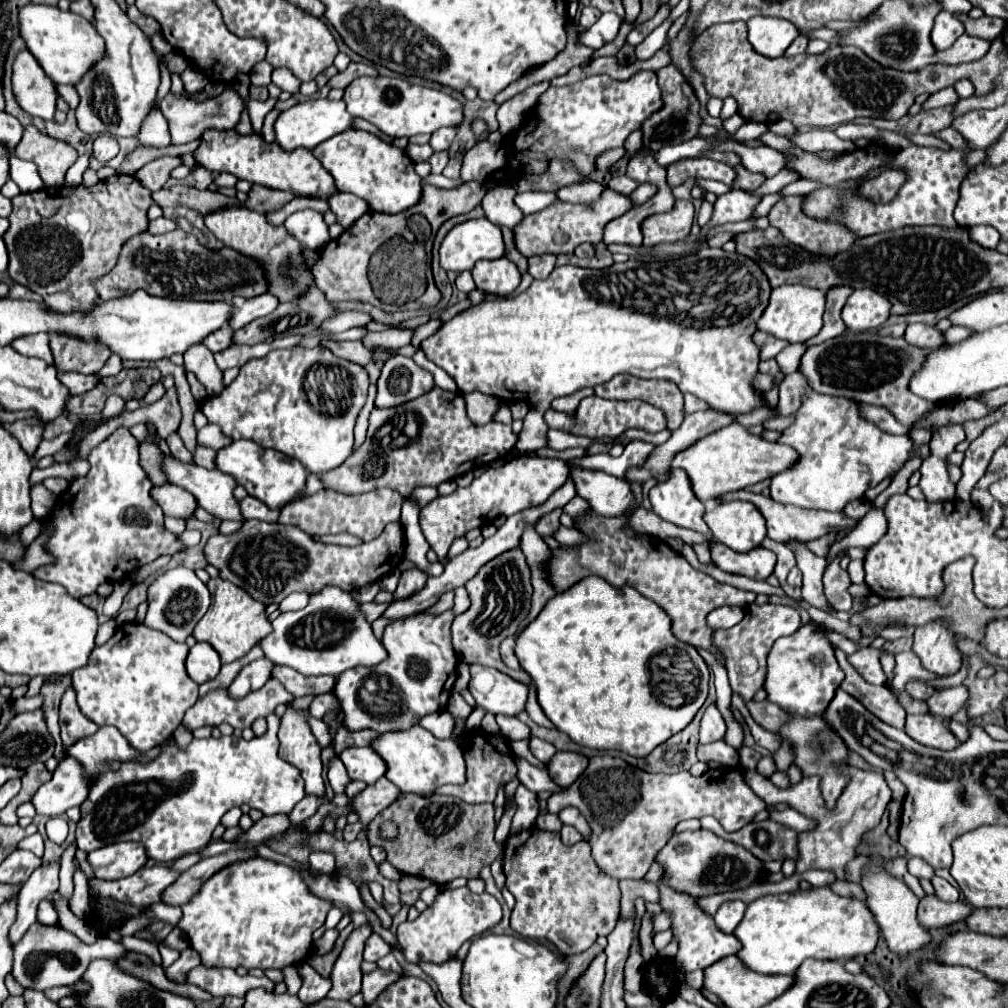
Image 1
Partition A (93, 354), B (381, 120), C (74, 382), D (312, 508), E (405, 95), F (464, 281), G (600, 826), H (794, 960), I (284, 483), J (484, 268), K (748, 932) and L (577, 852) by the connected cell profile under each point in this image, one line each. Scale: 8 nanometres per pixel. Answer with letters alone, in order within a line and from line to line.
A
B E
C
D
F
G
H K
I
J
L

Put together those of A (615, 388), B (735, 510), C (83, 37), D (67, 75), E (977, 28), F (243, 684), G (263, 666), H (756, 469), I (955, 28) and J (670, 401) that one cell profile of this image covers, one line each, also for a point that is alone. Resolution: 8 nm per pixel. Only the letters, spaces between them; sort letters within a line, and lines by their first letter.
A J
B
C D
E
F G
H
I

